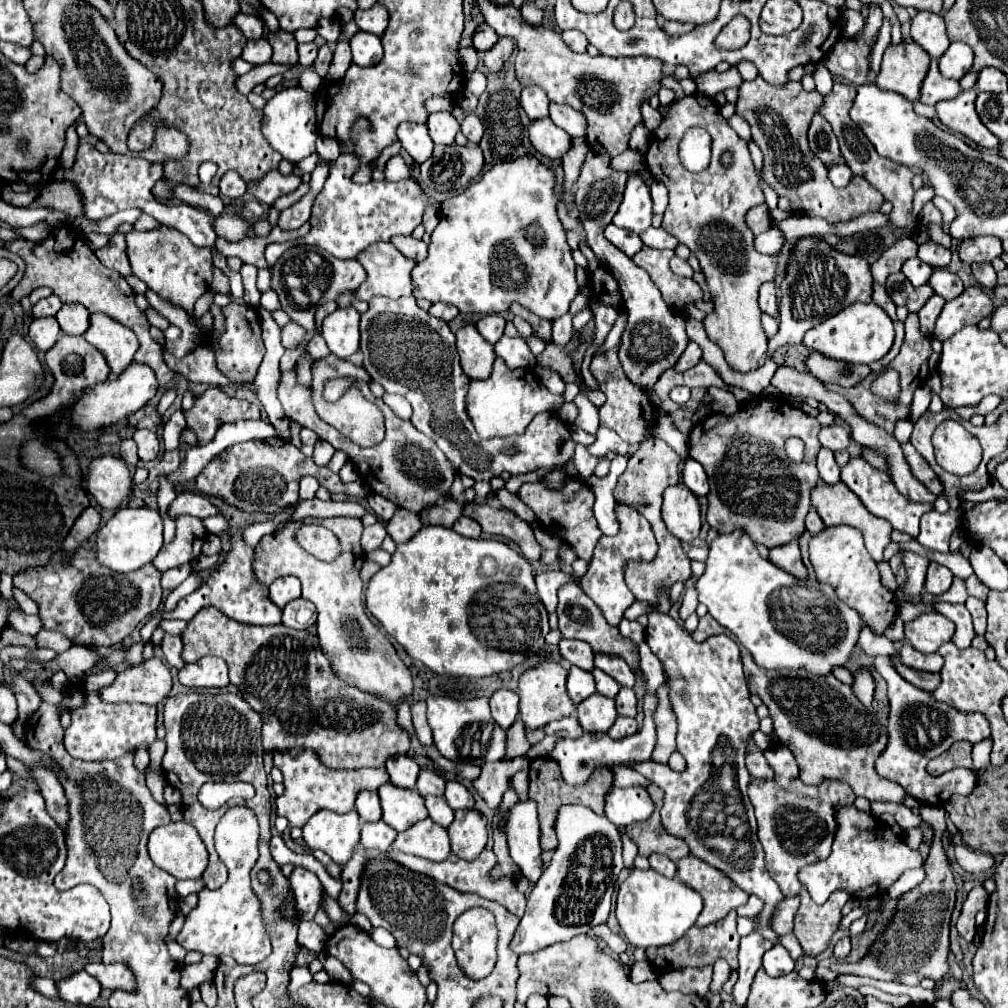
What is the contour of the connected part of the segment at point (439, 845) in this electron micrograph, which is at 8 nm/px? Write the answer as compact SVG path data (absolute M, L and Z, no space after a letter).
M432 819L418 821L406 831L398 833L392 847L430 861L444 861L450 855L448 831L444 827L438 827Z

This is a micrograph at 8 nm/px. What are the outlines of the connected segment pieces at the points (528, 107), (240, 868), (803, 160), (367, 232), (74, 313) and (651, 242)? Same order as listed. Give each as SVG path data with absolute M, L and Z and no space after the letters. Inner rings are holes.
M526 87L522 89L522 97L520 97L520 105L524 107L526 115L536 121L536 119L544 119L548 117L548 97L540 87Z
M232 805L232 807L228 807L224 817L220 819L220 823L216 827L216 851L218 851L222 863L228 869L228 881L220 889L216 889L216 891L202 889L198 893L200 901L186 915L184 927L178 933L178 939L176 939L186 951L198 951L202 955L216 955L216 957L230 955L240 965L256 965L256 963L264 961L270 955L270 951L272 951L270 935L266 931L262 918L260 901L256 899L256 895L254 895L254 891L250 887L250 869L254 867L254 863L259 858L259 833L260 829L258 821L256 821L256 815L246 805Z
M762 77L754 81L744 81L740 87L740 97L736 103L736 113L744 117L752 127L752 139L764 153L764 169L762 177L770 187L776 189L780 197L788 197L792 203L792 211L796 215L822 217L828 223L850 221L864 213L878 211L884 203L884 197L878 189L874 189L866 179L852 177L852 181L838 189L826 177L826 165L810 151L806 131L810 119L822 107L824 97L818 91L804 91L804 87L796 81L790 81L784 87L766 85Z
M340 155L336 161L328 161L330 173L324 183L324 189L318 193L312 217L310 231L296 239L294 243L312 245L332 253L338 259L354 259L370 243L390 241L394 235L412 235L412 231L422 223L422 213L426 205L438 207L438 203L428 197L420 185L412 179L408 181L370 181L366 185L352 183L352 175L358 167L354 155Z
M62 305L56 319L60 323L60 329L68 335L84 335L88 329L88 311L82 305Z
M648 227L642 235L640 235L642 243L648 245L648 247L654 247L654 249L674 249L678 245L678 241L666 233L662 227L660 229L654 229L654 227Z

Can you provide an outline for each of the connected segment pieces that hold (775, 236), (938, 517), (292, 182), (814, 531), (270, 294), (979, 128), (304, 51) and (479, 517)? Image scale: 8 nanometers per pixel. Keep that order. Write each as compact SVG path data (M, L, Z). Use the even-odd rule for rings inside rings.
M770 227L766 233L758 235L754 243L756 243L756 249L760 253L764 253L764 255L776 255L776 253L780 253L784 241L786 241L784 233L778 227Z
M950 509L948 513L938 513L938 511L930 511L926 515L922 515L920 521L920 535L918 535L918 543L926 549L934 549L940 553L948 553L948 541L952 531L958 527L962 519L960 511Z
M270 171L260 181L248 183L248 193L254 195L260 203L264 203L264 205L270 207L280 195L292 193L300 185L300 181L302 179L298 175L282 177L280 171Z
M810 509L810 513L806 515L806 531L808 531L810 535L818 535L824 527L826 527L826 525L824 525L822 519L818 517L818 513L816 513L814 509Z
M268 289L268 291L262 295L260 305L262 305L266 311L274 311L274 309L278 309L278 307L280 307L280 303L278 303L278 295L276 295L272 289Z
M970 89L970 91L962 91L958 97L950 99L950 101L940 101L936 105L938 111L938 119L942 121L942 125L946 125L950 131L954 133L962 133L964 137L972 139L974 143L986 147L986 149L996 149L1000 145L998 137L994 137L980 121L976 109L974 109L974 101L976 101L978 91Z
M302 43L302 45L298 45L298 57L300 57L298 63L302 67L312 67L312 63L316 59L316 53L318 53L316 43Z
M468 503L464 515L478 521L486 535L502 535L514 541L528 561L540 561L542 547L534 537L534 529L526 521L518 519L518 515L512 511L494 509L488 503Z

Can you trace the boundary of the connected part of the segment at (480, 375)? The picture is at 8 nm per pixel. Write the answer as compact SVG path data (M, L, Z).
M468 323L456 331L456 349L460 355L460 363L464 373L470 379L488 379L492 371L492 363L496 359L494 347L482 339L478 329Z

